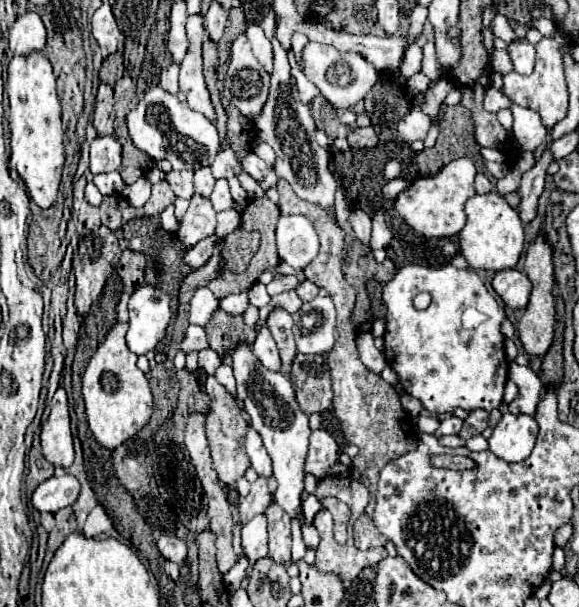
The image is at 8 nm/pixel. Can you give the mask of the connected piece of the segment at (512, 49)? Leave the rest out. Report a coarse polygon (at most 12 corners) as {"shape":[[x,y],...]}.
{"shape":[[525,37],[507,45],[507,53],[521,75],[535,67],[535,45]]}

